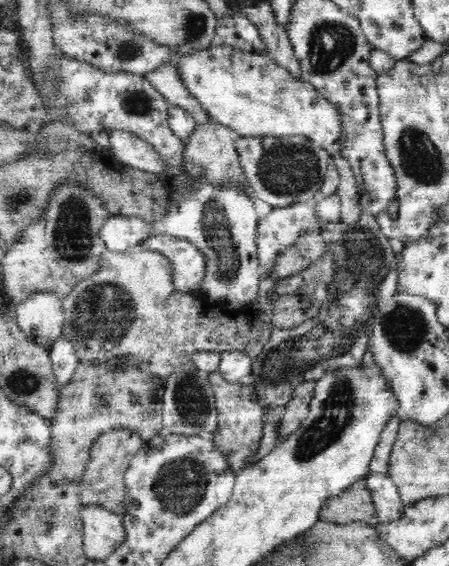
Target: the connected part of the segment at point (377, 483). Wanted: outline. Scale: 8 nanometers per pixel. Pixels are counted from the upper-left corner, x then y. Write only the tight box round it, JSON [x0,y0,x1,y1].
[366,473,404,524]

